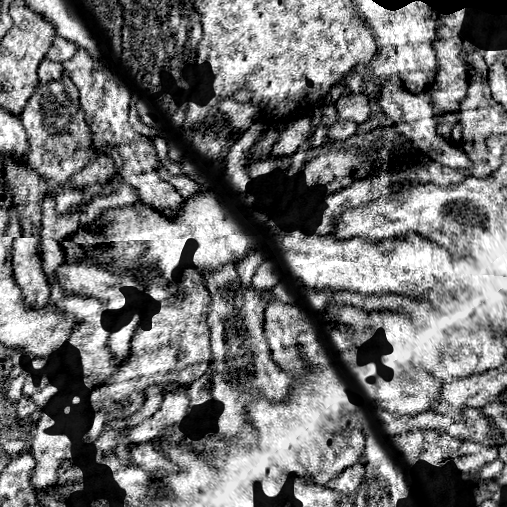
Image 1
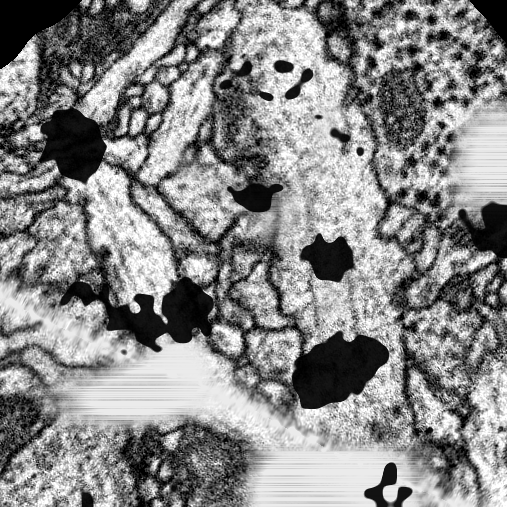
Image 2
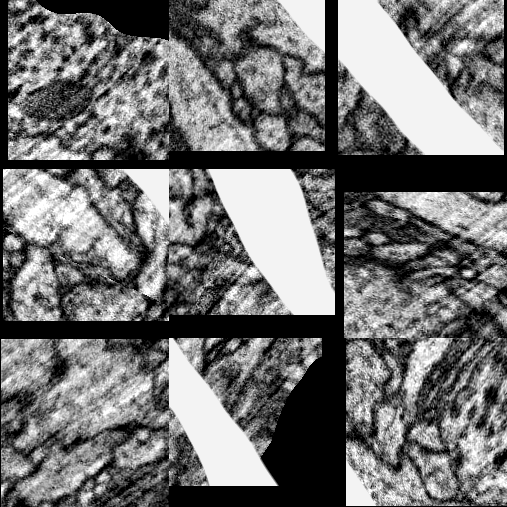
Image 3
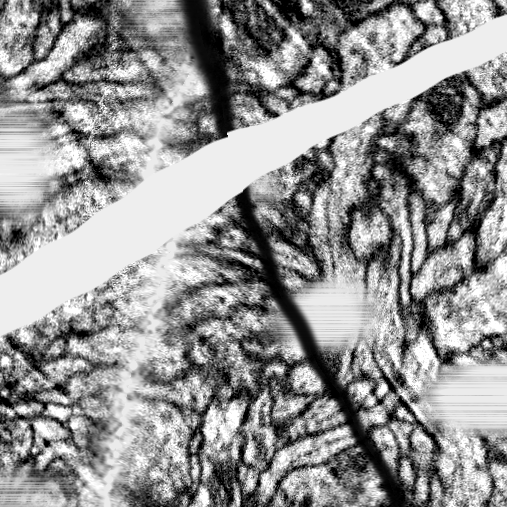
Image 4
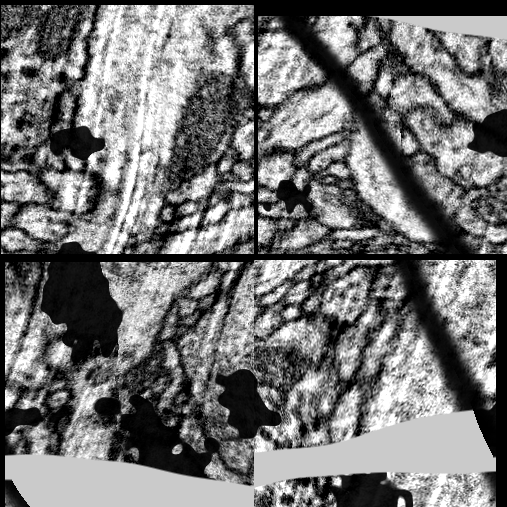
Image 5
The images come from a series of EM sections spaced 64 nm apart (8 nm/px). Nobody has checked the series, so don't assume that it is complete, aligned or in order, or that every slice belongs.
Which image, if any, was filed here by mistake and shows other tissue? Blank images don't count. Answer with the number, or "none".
none

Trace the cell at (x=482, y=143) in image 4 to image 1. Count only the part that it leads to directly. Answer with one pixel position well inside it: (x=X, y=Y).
(x=6, y=133)

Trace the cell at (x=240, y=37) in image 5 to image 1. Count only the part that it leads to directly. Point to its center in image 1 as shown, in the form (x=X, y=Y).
(x=174, y=352)

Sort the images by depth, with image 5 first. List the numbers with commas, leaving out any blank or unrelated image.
5, 2, 3, 1, 4

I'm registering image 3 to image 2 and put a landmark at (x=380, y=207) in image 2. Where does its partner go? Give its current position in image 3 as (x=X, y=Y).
(x=453, y=501)

